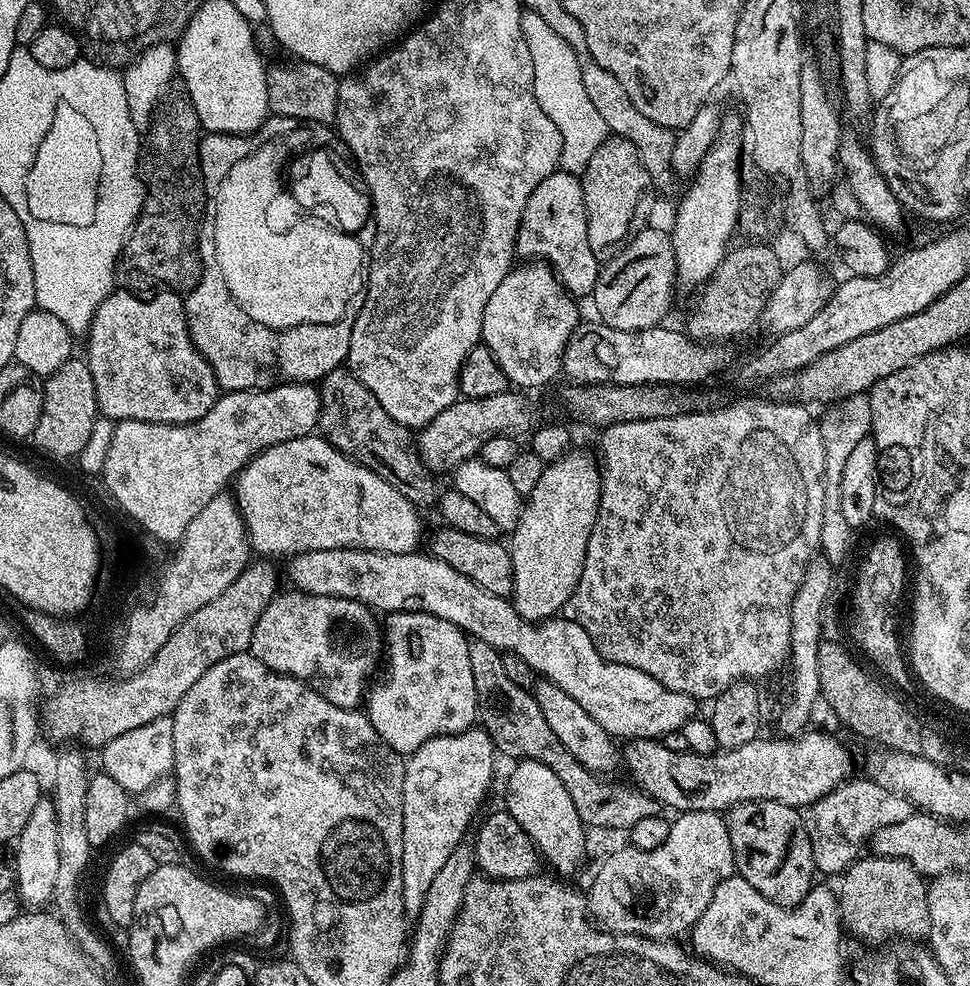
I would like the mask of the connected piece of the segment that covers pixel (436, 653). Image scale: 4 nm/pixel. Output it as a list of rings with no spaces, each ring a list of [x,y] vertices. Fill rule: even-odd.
[[[394,612],[386,620],[386,664],[388,660],[388,677],[377,686],[373,687],[367,695],[366,715],[368,721],[378,730],[378,734],[390,745],[395,752],[401,754],[411,754],[418,751],[426,742],[430,742],[439,736],[453,736],[459,732],[464,732],[473,727],[478,720],[478,705],[476,703],[476,691],[474,690],[474,673],[470,671],[470,650],[468,649],[469,637],[458,626],[438,618],[434,614],[425,612]]]

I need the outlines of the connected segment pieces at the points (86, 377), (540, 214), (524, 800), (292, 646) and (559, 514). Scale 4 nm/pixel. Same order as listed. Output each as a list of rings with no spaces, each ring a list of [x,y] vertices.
[[[73,358],[66,361],[62,366],[58,366],[58,370],[54,370],[52,376],[43,381],[42,387],[42,414],[30,437],[31,443],[36,443],[48,456],[79,457],[86,442],[90,442],[90,430],[94,430],[98,423],[94,378],[90,374],[87,359]]]
[[[557,170],[534,186],[534,194],[526,201],[526,210],[522,210],[522,222],[516,235],[516,256],[547,264],[573,297],[587,297],[591,293],[602,264],[596,261],[598,254],[590,246],[584,185],[579,175]]]
[[[522,760],[515,767],[508,776],[508,793],[504,796],[508,803],[505,804],[506,810],[534,841],[543,863],[547,867],[549,864],[557,877],[572,878],[568,876],[574,875],[584,864],[588,840],[584,837],[586,826],[578,818],[578,810],[574,810],[570,793],[566,791],[566,786],[562,786],[558,774],[554,774],[550,766],[542,766],[542,762]]]
[[[287,591],[277,594],[266,610],[262,610],[262,618],[258,618],[252,635],[252,655],[257,656],[270,670],[304,681],[315,692],[322,694],[322,698],[334,702],[334,706],[355,709],[359,700],[361,703],[365,699],[368,679],[376,663],[382,660],[382,624],[376,621],[377,613],[367,604],[350,598],[311,596],[305,592]]]
[[[569,450],[562,458],[552,464],[544,465],[542,478],[526,498],[520,509],[516,527],[511,529],[512,544],[512,605],[524,620],[539,622],[551,620],[559,610],[567,609],[568,599],[574,594],[582,578],[582,566],[586,558],[586,546],[590,542],[592,527],[600,509],[600,478],[602,469],[595,455]]]

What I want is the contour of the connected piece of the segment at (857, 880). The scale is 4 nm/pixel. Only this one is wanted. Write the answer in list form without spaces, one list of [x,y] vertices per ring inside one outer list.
[[[868,854],[865,860],[857,859],[850,867],[844,869],[839,877],[838,899],[842,924],[860,940],[884,940],[888,932],[901,932],[904,938],[927,937],[932,923],[930,922],[930,906],[928,905],[928,884],[925,877],[903,858],[877,856]]]

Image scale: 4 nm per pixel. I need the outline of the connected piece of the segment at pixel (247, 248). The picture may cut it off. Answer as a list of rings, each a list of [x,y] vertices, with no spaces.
[[[265,142],[248,156],[239,160],[230,168],[227,175],[218,182],[220,188],[216,196],[216,218],[212,221],[212,227],[215,230],[215,250],[218,258],[218,266],[222,270],[222,276],[226,282],[230,294],[258,322],[267,328],[283,330],[302,326],[303,324],[332,324],[338,318],[342,318],[350,310],[352,299],[361,295],[362,289],[366,284],[366,248],[356,241],[357,237],[351,232],[342,232],[339,228],[331,223],[323,224],[319,215],[305,210],[301,204],[292,196],[291,191],[286,183],[286,161],[289,159],[288,152],[280,145],[280,142]]]

